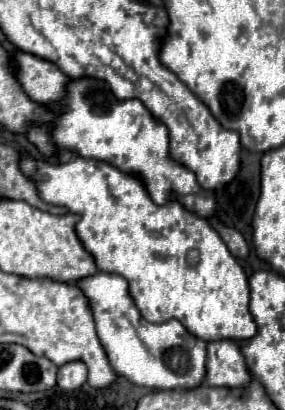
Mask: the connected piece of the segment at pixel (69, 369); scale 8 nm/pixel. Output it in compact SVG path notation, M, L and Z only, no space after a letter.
M82 361L66 363L58 369L58 387L64 391L76 391L86 383L86 365Z

